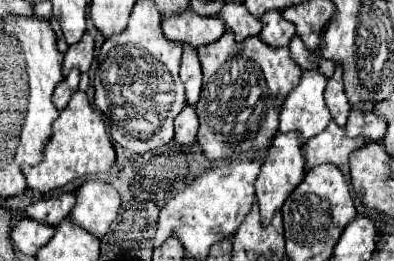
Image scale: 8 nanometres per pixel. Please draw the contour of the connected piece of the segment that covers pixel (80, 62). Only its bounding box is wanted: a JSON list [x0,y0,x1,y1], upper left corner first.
[63,33,93,75]

